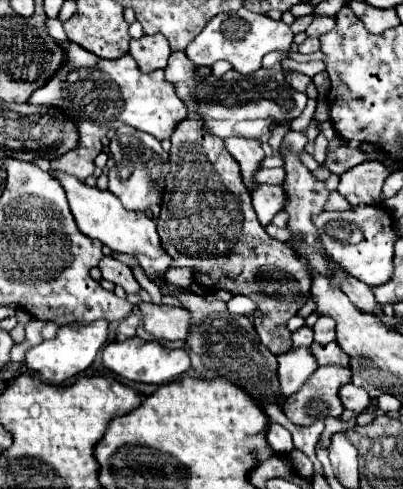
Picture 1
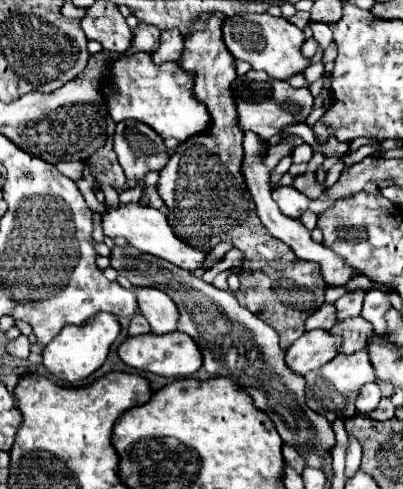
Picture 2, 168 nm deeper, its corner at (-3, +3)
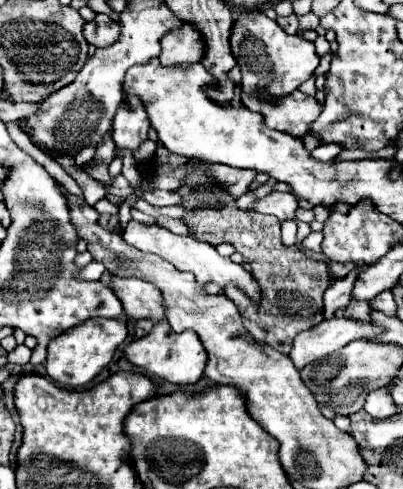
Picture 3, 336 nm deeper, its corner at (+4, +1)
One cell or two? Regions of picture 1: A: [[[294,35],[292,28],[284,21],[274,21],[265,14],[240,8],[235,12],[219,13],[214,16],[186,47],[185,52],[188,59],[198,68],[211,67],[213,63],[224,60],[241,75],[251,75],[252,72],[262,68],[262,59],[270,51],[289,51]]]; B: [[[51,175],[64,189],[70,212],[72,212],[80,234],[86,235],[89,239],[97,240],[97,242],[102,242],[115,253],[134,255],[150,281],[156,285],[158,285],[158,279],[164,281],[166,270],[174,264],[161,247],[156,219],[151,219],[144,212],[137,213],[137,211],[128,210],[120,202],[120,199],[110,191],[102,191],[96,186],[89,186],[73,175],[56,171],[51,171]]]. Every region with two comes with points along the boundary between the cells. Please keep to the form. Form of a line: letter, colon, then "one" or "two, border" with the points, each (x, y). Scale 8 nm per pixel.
A: one
B: one

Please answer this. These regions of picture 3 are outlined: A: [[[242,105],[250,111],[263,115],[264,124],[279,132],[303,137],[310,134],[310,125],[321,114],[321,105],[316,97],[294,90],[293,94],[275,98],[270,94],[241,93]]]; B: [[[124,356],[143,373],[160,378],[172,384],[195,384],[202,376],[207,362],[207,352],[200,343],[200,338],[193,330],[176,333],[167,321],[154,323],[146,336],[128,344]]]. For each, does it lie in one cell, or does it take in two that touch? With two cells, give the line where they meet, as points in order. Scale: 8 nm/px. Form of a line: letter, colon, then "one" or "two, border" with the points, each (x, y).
A: one
B: one

